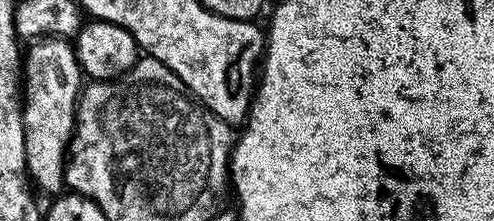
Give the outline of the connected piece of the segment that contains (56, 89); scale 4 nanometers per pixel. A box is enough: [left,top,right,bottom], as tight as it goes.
[22,37,82,195]

